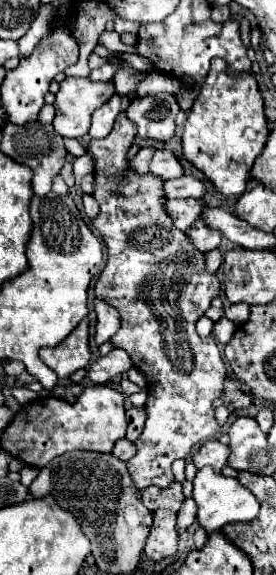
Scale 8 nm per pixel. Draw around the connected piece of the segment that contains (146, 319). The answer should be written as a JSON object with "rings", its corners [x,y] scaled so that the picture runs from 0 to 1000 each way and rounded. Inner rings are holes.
{"rings":[[[438,195],[395,237],[322,250],[322,264],[344,278],[344,348],[359,351],[359,379],[337,383],[344,400],[388,424],[388,459],[344,490],[344,511],[359,522],[402,529],[438,546],[438,574],[402,588],[409,605],[453,609],[482,637],[518,647],[533,664],[533,734],[489,769],[496,790],[460,803],[460,817],[496,852],[533,845],[605,849],[627,838],[620,807],[641,797],[678,797],[707,772],[736,772],[764,758],[793,755],[793,737],[772,720],[772,696],[808,682],[808,661],[822,654],[815,633],[801,626],[793,605],[772,588],[721,588],[707,577],[707,560],[764,532],[764,522],[793,515],[801,490],[779,477],[743,470],[743,445],[707,442],[692,421],[678,421],[670,403],[641,400],[598,369],[591,313],[554,303],[496,306],[475,299],[453,271],[482,250],[489,216]]]}

